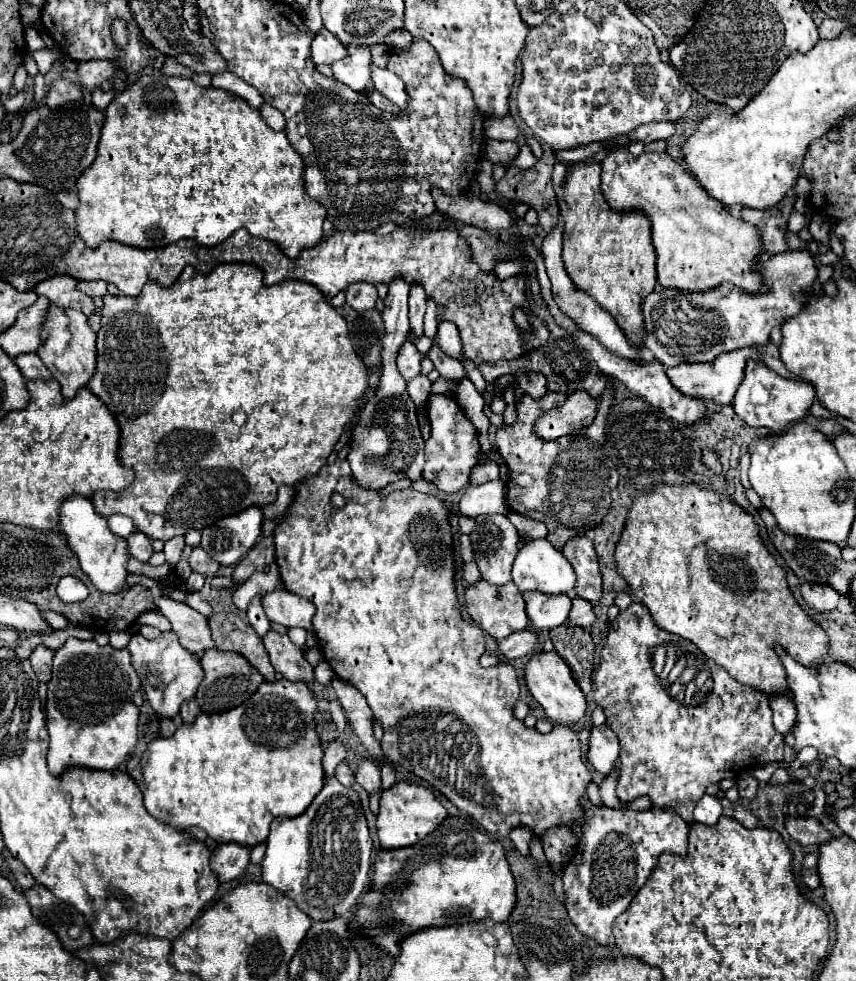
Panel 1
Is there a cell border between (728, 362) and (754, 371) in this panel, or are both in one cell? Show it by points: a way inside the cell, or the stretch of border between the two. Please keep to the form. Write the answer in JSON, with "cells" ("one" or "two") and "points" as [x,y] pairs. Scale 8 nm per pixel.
{"cells":"two","points":[[732,404],[735,393],[737,392],[739,385],[741,385],[741,381],[743,380],[745,365],[748,363],[748,360],[760,361]]}

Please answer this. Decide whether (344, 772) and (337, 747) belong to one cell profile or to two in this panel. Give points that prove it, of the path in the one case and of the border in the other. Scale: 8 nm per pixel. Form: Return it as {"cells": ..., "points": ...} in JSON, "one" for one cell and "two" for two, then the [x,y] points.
{"cells":"two","points":[[334,776],[334,772],[337,768],[337,765],[345,761]]}

